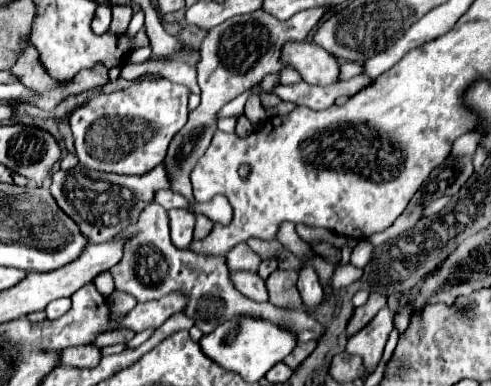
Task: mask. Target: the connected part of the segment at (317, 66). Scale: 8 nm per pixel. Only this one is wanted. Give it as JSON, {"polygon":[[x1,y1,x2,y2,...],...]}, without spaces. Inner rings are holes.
{"polygon":[[289,41,281,49,281,65,293,67,309,85,331,85,337,81,339,65,323,47,307,41]]}

